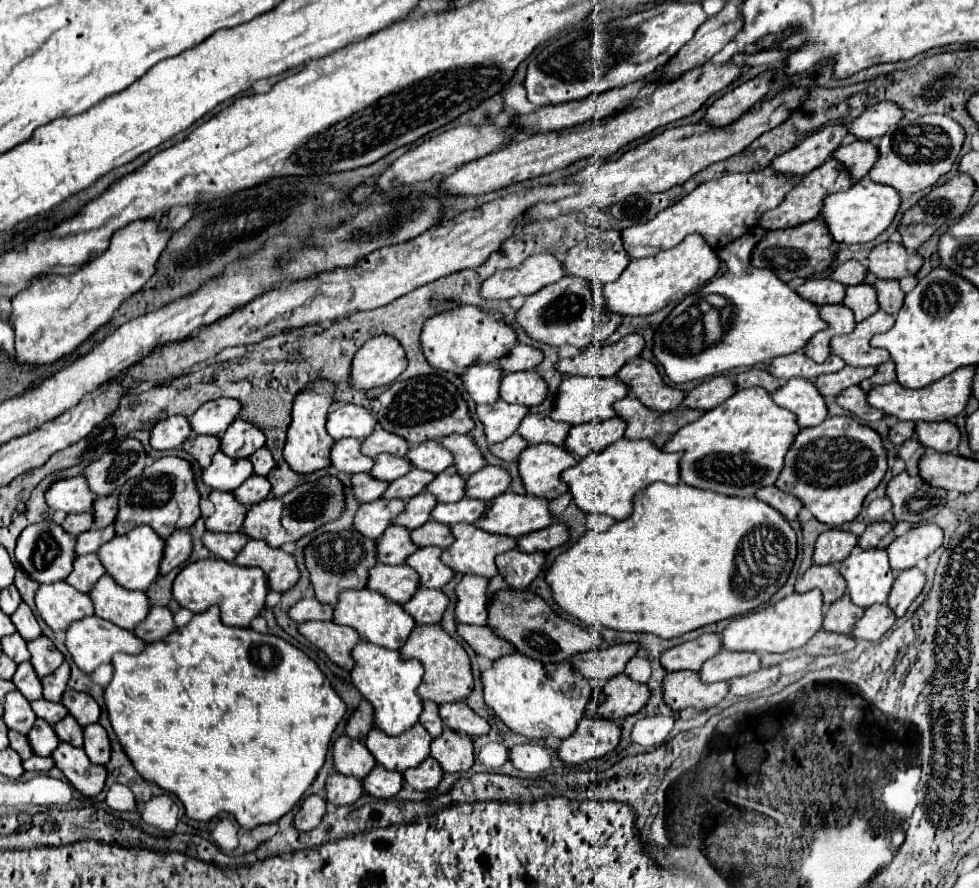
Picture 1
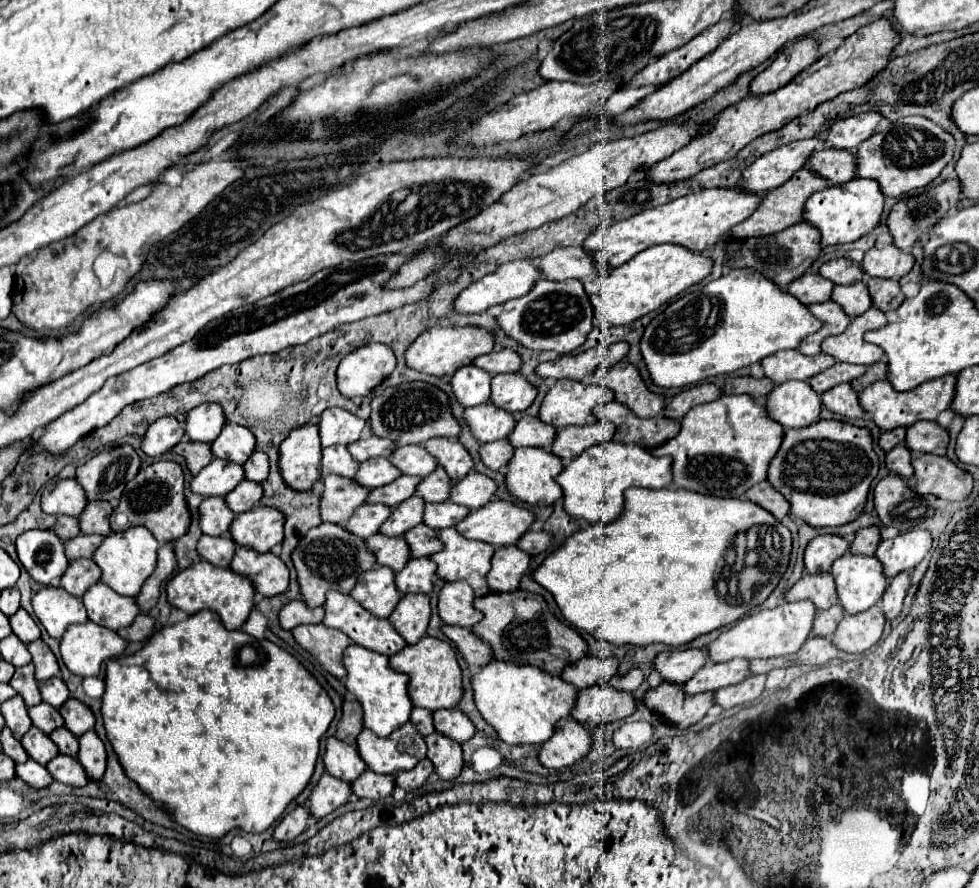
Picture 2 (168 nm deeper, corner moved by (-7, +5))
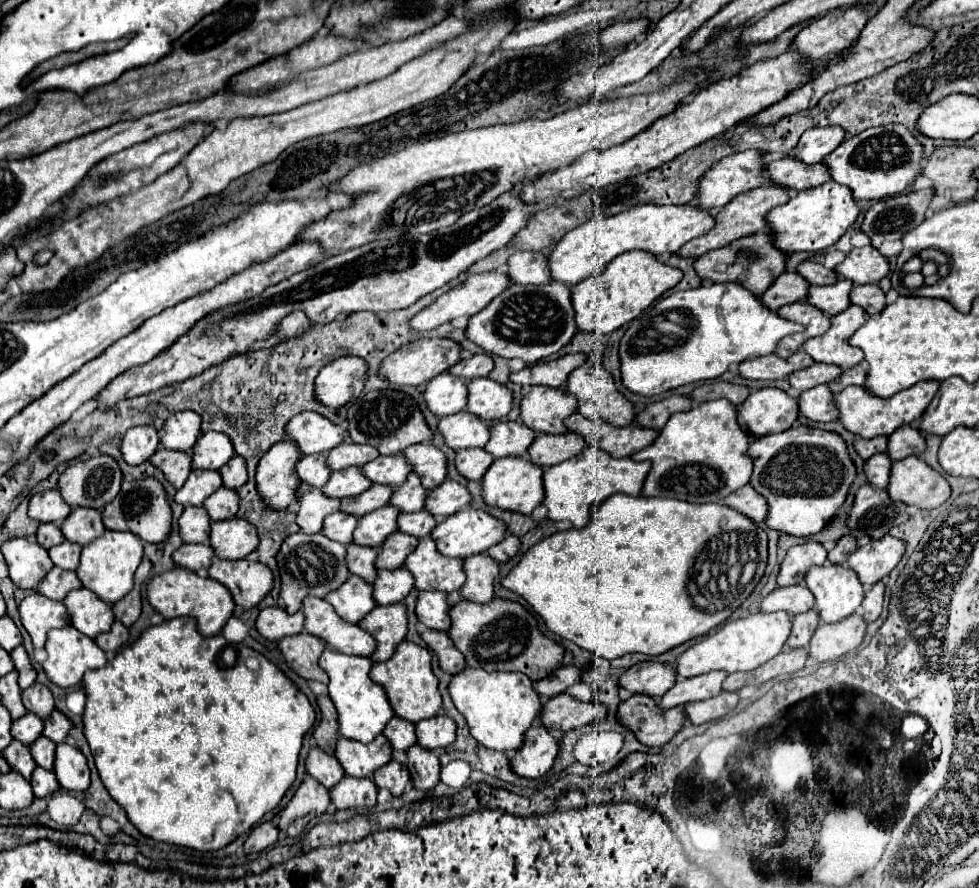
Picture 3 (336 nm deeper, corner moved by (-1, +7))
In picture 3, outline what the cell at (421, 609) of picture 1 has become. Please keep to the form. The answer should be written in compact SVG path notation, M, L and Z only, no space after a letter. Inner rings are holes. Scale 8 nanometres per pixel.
M404 604L376 606L358 622L358 626L376 640L376 650L372 652L370 660L384 662L406 636L406 608Z

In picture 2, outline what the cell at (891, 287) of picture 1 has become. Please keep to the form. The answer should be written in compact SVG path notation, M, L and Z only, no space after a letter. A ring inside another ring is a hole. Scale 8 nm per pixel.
M868 278L868 290L872 302L882 312L892 312L904 302L904 294L900 290L900 282L892 278Z

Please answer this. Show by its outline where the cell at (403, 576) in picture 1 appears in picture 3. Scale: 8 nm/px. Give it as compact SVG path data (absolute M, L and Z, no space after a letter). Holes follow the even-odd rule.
M348 576L342 588L326 594L324 600L332 604L336 614L350 624L356 624L358 620L362 620L362 616L366 616L374 608L370 584L358 580L356 576Z

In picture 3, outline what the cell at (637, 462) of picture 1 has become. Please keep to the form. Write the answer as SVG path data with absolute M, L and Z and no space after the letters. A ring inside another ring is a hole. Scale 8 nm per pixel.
M584 448L574 458L544 470L544 500L542 500L542 504L546 506L548 518L552 522L568 520L574 528L584 528L590 522L590 506L592 504L602 504L608 496L618 494L618 492L628 494L628 496L640 496L640 490L642 490L644 480L646 480L648 472L650 472L650 466L652 466L652 462L634 462L632 458L614 460L614 458L606 456L606 452L602 452L600 448Z

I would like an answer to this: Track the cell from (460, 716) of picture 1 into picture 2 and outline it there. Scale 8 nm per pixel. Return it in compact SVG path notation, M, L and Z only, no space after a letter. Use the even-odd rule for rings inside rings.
M444 708L434 712L434 726L438 732L454 738L456 742L466 742L476 734L472 720L460 712L460 708Z

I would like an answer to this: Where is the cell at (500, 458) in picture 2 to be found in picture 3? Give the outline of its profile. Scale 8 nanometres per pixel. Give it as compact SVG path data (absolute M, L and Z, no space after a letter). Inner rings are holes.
M470 448L470 450L458 450L456 452L456 470L466 478L478 482L486 468L492 464L492 456L486 456L482 448Z

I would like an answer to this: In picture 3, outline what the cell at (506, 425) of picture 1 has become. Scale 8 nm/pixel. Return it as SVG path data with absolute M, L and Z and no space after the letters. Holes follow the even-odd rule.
M458 412L452 416L444 416L438 422L438 430L452 450L462 448L484 448L486 440L490 440L488 424L484 420L474 420L470 412Z

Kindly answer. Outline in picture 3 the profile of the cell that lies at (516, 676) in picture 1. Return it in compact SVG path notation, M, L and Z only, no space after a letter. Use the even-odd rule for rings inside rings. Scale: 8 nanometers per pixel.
M464 668L452 676L448 692L456 710L464 716L474 740L488 750L518 750L522 746L522 734L538 718L542 708L542 700L532 688L532 680L518 672L488 674L482 670Z

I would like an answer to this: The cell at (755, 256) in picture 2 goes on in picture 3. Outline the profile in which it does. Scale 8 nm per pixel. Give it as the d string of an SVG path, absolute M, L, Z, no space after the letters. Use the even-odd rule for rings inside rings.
M764 232L764 234L752 234L746 238L734 240L732 244L728 244L724 248L716 248L716 250L710 250L710 252L698 256L694 260L694 270L702 278L702 282L706 282L706 280L736 282L736 284L748 288L752 294L760 296L784 272L784 262L786 262L786 256L782 252L774 252L774 248L770 248L770 240L766 240L766 232Z

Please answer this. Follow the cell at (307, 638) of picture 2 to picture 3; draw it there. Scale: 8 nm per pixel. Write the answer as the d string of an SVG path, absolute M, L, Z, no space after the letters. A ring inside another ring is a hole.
M304 632L292 638L282 638L278 648L286 660L286 664L304 680L316 680L328 684L326 672L318 668L318 656L324 652L324 644L314 640L314 636L306 636Z

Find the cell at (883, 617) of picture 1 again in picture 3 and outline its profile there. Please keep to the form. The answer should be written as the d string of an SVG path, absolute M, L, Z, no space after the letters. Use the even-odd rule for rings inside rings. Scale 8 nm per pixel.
M852 614L838 624L820 624L808 644L808 656L816 662L836 660L862 644L866 622L860 614Z

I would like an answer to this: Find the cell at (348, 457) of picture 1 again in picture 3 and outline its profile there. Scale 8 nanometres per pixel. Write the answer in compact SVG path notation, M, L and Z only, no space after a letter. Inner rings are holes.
M326 454L300 458L296 464L296 476L300 478L300 482L306 482L314 488L322 488L326 476L330 476L330 470L326 468Z

